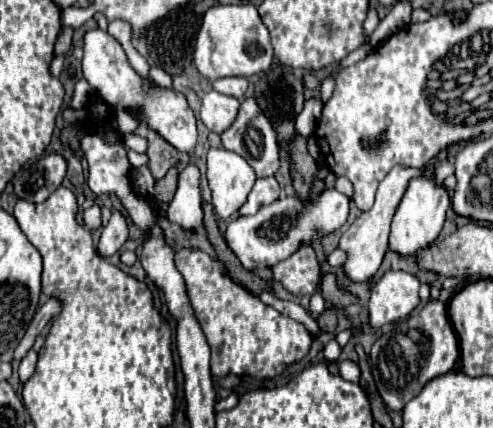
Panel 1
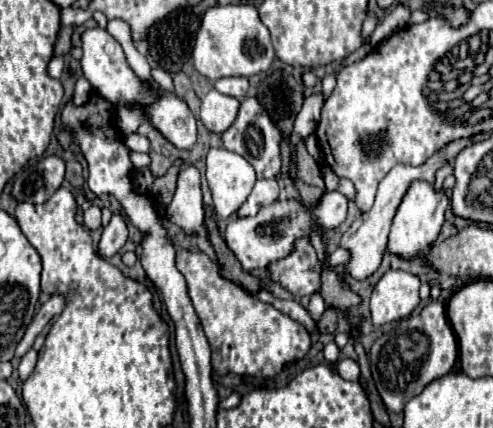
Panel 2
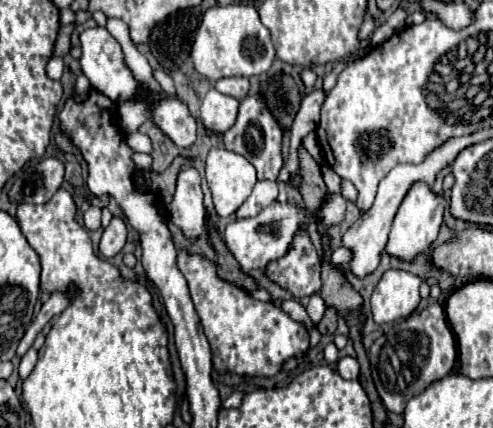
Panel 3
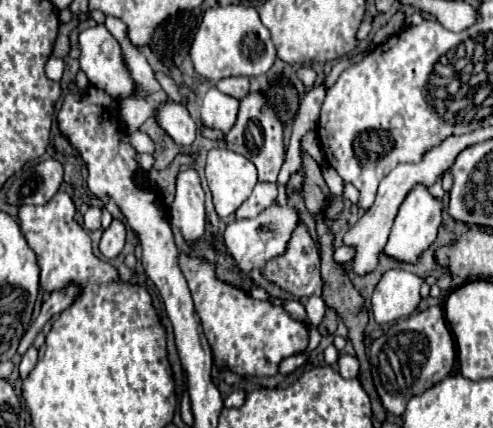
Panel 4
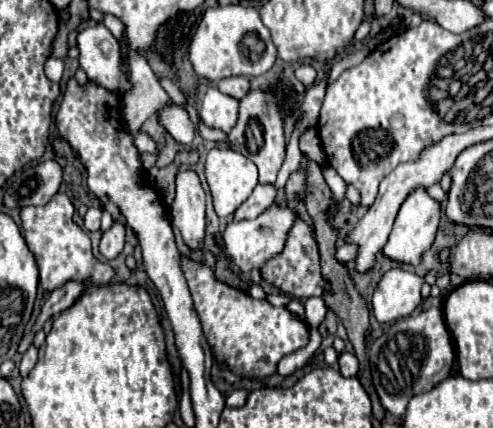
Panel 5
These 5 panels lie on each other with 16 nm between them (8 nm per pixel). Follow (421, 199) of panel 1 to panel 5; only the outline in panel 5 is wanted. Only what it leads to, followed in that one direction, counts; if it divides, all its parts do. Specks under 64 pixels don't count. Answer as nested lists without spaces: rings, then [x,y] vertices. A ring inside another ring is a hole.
[[[414,188],[408,198],[404,200],[404,204],[400,206],[400,212],[396,216],[394,228],[390,232],[390,238],[384,246],[384,254],[396,262],[406,262],[406,264],[418,264],[420,256],[432,246],[436,232],[438,232],[438,224],[440,224],[440,208],[442,204],[436,202],[434,198],[430,198],[430,194],[426,192],[426,188]]]

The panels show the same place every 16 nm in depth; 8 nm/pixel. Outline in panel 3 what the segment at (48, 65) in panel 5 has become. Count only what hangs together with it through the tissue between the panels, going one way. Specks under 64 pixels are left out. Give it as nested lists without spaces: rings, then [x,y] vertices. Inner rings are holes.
[[[52,56],[46,65],[46,73],[53,80],[60,80],[64,70],[64,61],[61,57]]]

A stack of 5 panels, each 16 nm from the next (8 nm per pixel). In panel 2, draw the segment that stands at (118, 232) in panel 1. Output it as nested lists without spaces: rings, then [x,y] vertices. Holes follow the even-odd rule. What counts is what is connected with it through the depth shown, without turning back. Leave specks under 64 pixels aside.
[[[112,214],[112,220],[106,228],[102,228],[102,238],[98,244],[98,252],[104,258],[114,256],[116,252],[120,252],[120,248],[124,246],[124,242],[128,240],[128,226],[122,214]]]

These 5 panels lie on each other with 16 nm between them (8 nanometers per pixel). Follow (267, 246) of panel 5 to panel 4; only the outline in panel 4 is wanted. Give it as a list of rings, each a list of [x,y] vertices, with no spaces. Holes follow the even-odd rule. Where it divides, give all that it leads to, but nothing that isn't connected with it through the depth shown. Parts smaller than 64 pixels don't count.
[[[274,202],[272,206],[264,208],[256,218],[230,222],[224,232],[224,244],[228,252],[234,256],[234,260],[238,262],[242,272],[248,274],[250,270],[262,270],[268,260],[274,260],[286,252],[290,236],[298,226],[298,222],[302,222],[302,214],[292,204]]]

